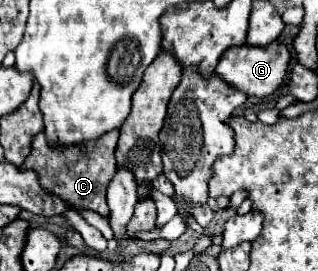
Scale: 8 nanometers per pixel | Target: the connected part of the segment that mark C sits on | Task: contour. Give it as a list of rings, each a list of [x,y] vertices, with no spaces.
[[[111,130],[109,134],[101,136],[95,142],[85,142],[79,146],[67,146],[63,150],[55,150],[53,146],[47,144],[45,134],[39,132],[33,138],[31,144],[31,154],[27,156],[27,160],[23,162],[23,170],[33,170],[39,176],[39,184],[59,196],[67,206],[71,208],[87,208],[93,210],[101,216],[109,214],[107,208],[107,186],[113,178],[113,174],[117,172],[117,164],[115,164],[115,146],[117,146],[117,138],[119,138],[119,130]]]

